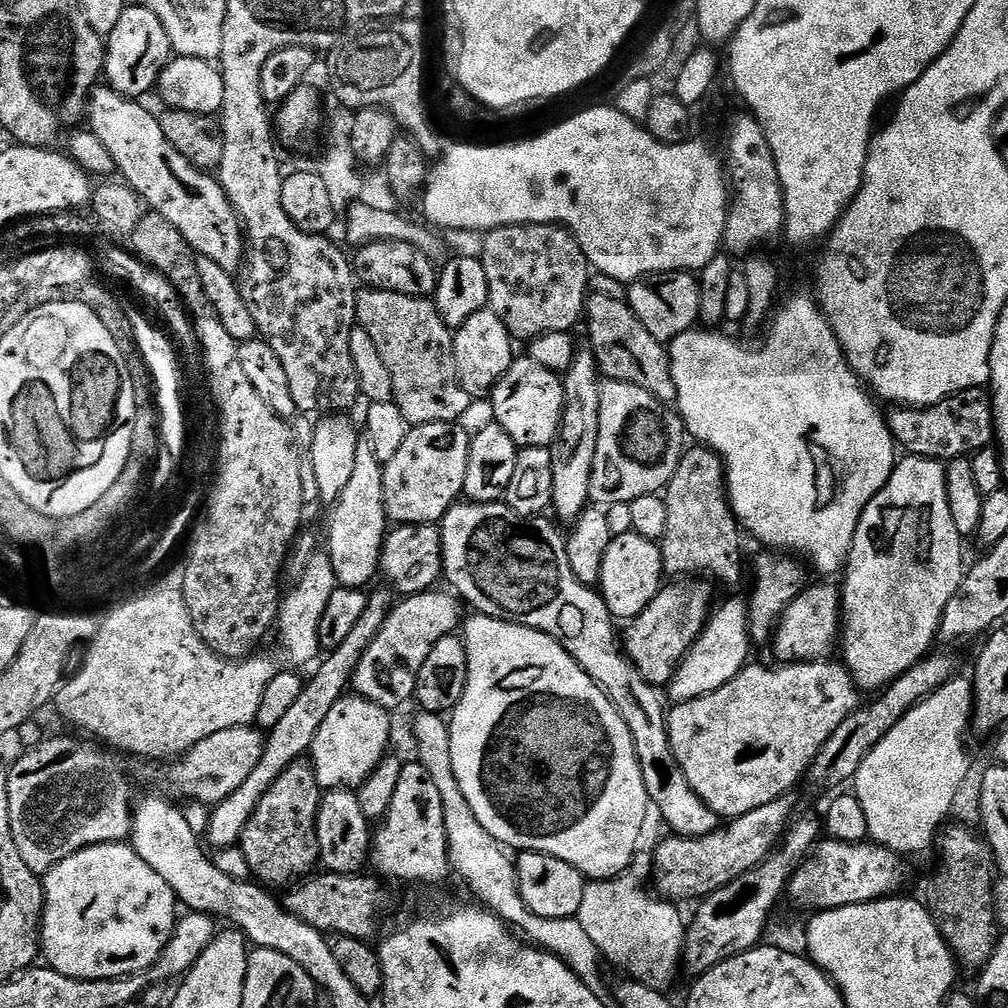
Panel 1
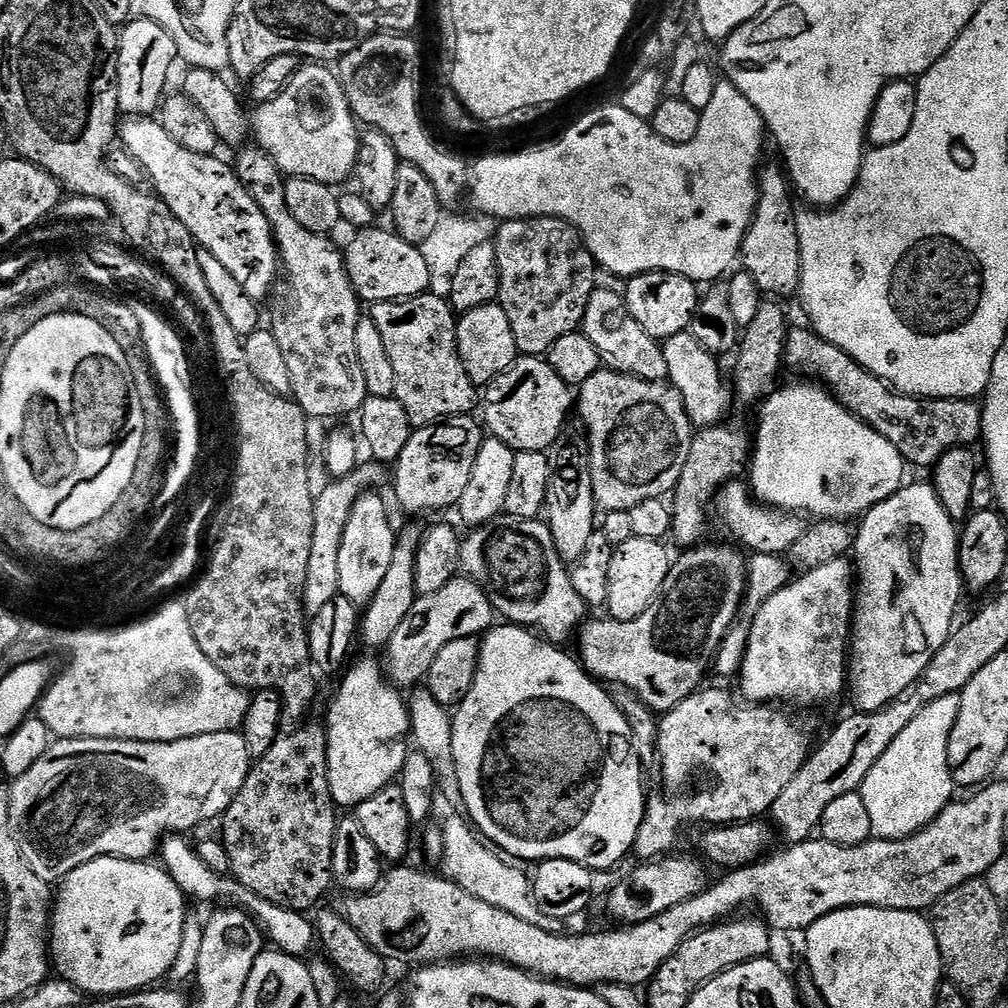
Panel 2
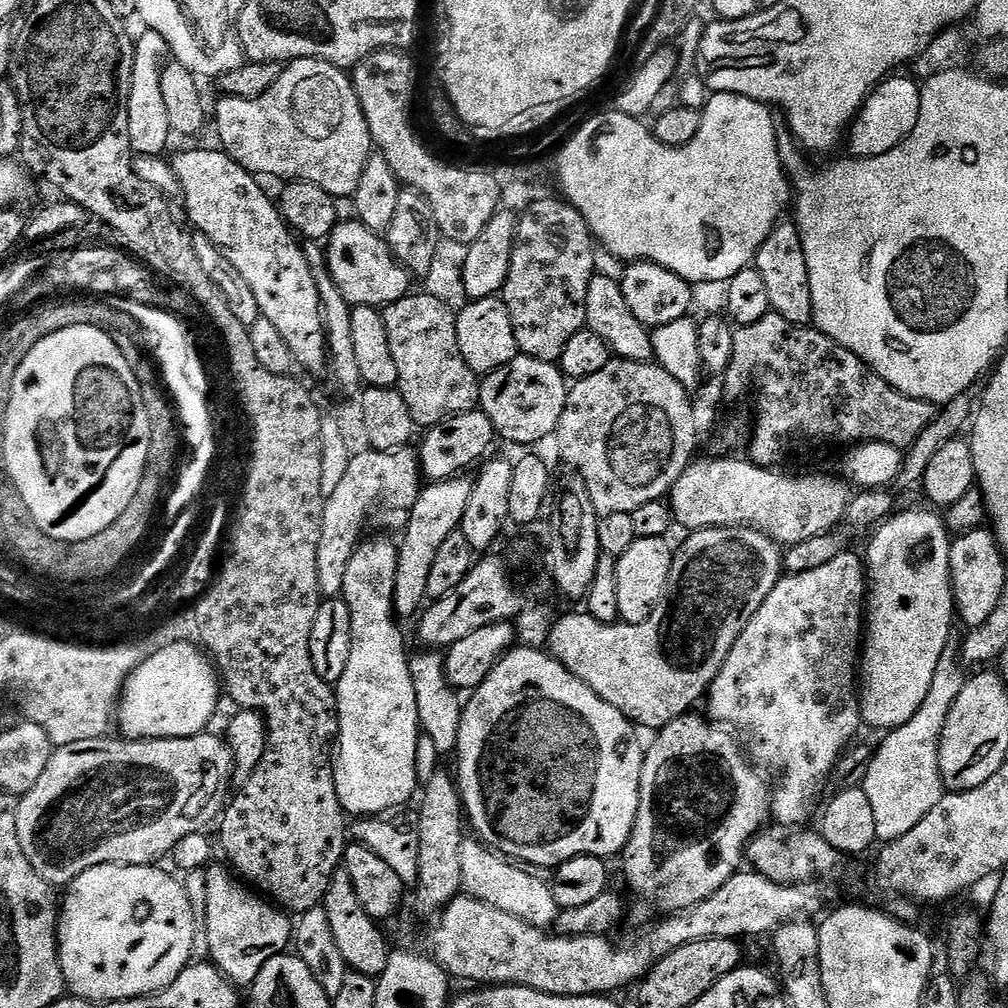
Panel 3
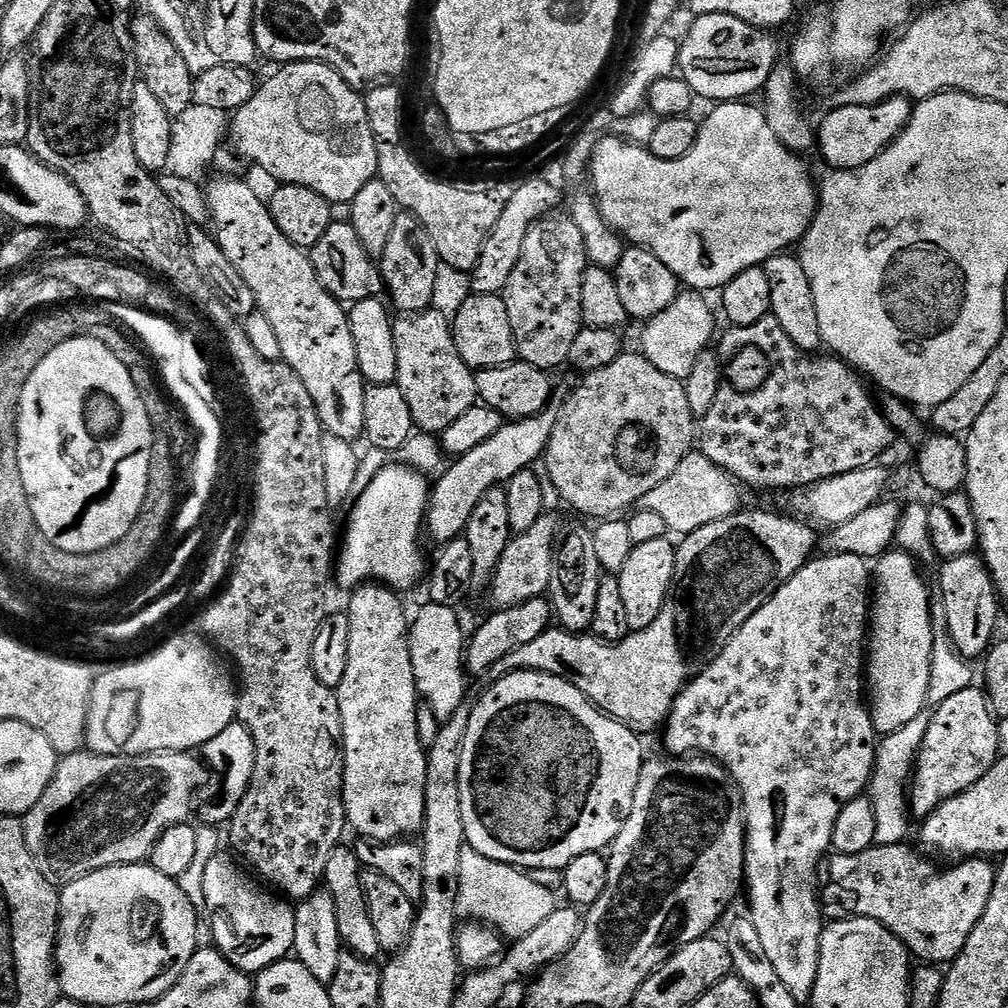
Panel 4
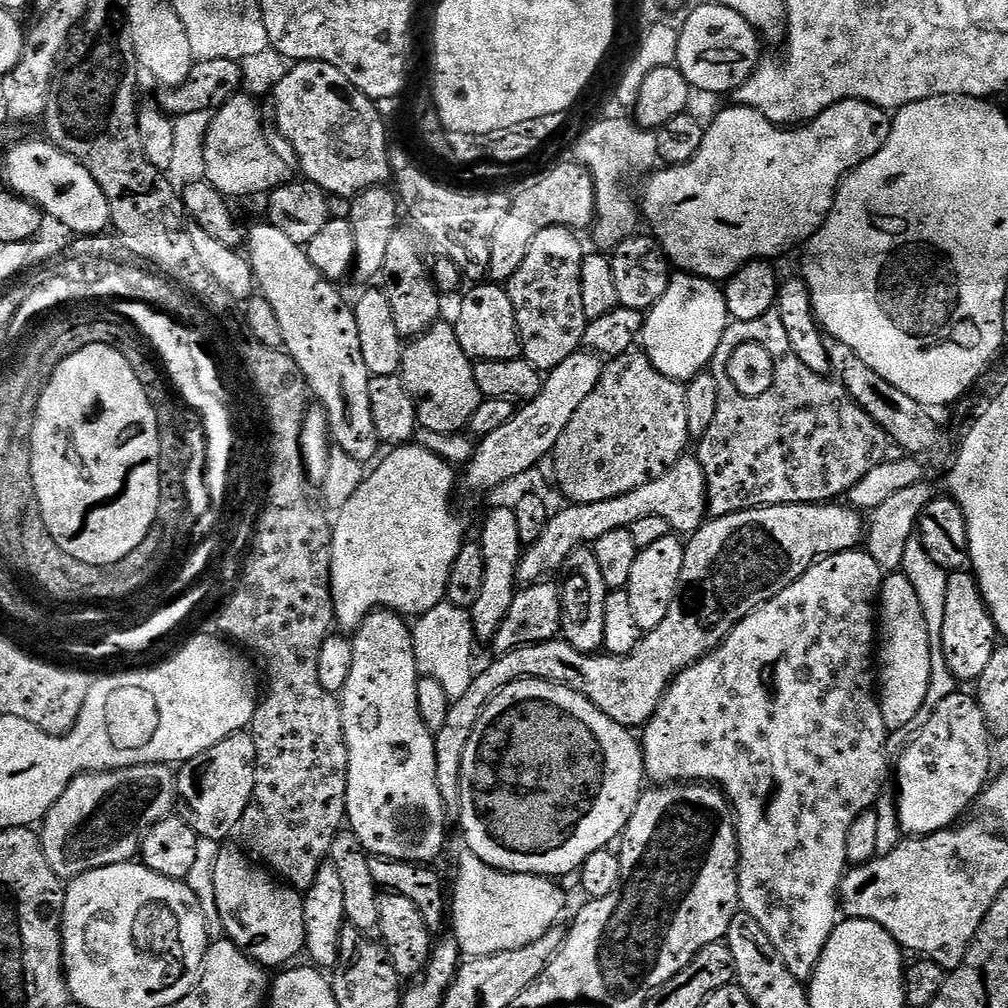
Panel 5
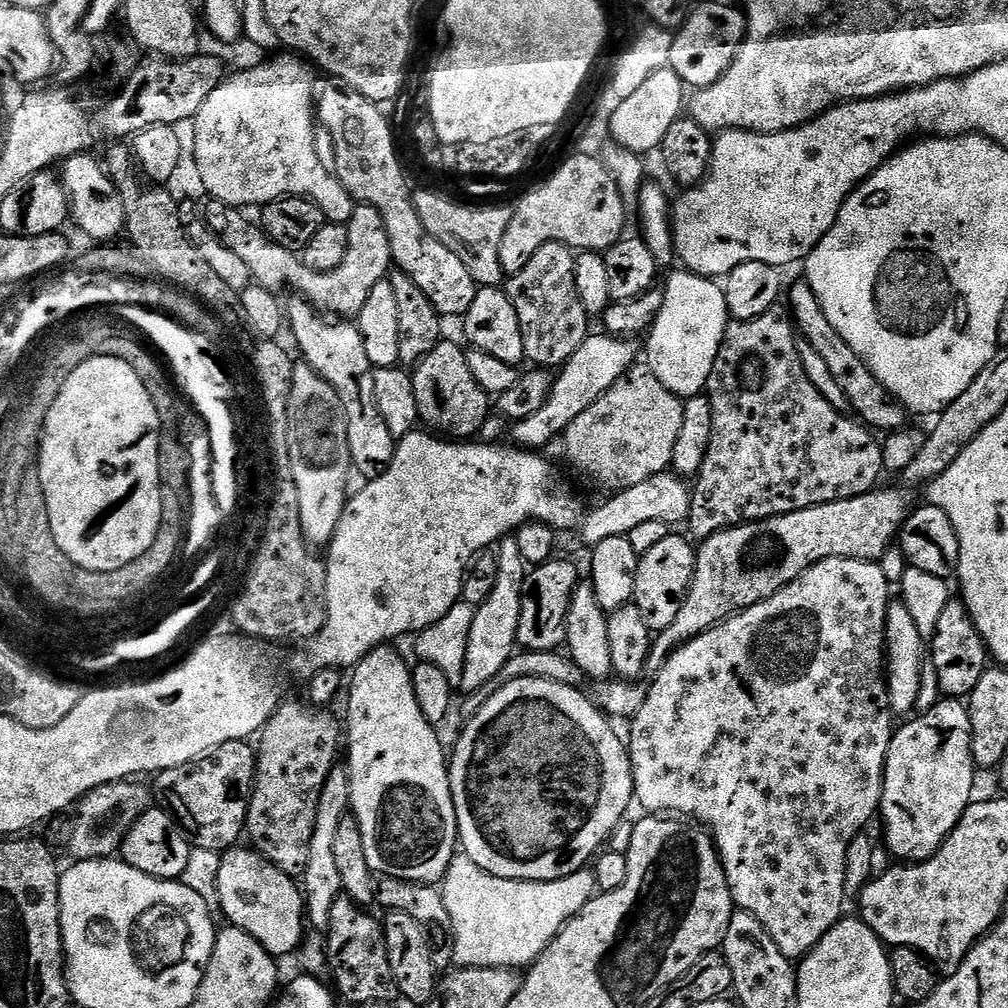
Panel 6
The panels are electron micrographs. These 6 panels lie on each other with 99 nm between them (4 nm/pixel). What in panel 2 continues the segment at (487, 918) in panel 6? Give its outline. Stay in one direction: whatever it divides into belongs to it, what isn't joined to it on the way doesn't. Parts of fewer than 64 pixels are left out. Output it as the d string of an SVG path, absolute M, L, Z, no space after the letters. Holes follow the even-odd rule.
M460 814L448 815L452 816L446 817L444 824L442 823L444 834L443 875L447 879L453 880L458 886L462 886L462 890L466 890L466 894L474 894L474 898L482 898L482 902L490 902L490 906L498 906L498 910L506 910L506 914L514 914L534 926L542 926L542 930L564 932L565 921L551 920L549 916L542 914L536 900L531 896L532 885L529 873L515 868L515 866L520 866L509 862L499 851L489 847L478 835L477 829L463 815L461 815L462 817Z

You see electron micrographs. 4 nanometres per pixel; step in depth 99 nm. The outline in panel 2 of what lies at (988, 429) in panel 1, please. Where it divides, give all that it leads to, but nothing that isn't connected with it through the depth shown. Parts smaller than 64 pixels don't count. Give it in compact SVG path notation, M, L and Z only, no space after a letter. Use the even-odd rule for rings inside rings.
M793 327L789 331L788 341L784 344L784 364L797 368L804 375L801 377L811 378L826 386L847 412L852 412L863 424L869 424L878 434L882 434L882 438L886 438L909 465L931 469L951 448L966 448L981 439L984 414L975 399L930 400L905 396L854 362L846 350L826 342L826 338L813 332L811 327L803 327Z

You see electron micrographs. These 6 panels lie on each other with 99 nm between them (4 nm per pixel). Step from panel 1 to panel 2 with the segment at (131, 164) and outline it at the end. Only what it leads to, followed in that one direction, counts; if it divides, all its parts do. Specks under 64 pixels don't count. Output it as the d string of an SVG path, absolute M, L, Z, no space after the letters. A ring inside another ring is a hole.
M156 118L125 119L119 125L118 140L138 161L147 179L148 176L152 179L155 195L170 206L197 245L210 250L234 274L252 300L263 302L272 283L275 280L277 283L280 254L266 214L262 214L258 202L254 202L244 183L236 177L235 167L231 163L223 164L219 155L203 156L178 146Z

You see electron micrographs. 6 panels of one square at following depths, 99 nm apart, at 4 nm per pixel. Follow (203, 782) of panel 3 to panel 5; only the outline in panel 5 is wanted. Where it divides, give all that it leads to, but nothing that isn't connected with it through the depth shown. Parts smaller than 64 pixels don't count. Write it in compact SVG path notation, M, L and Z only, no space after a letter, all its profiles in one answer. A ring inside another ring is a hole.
M143 764L142 766L130 766L129 768L110 770L109 772L81 772L80 775L75 776L68 783L62 796L58 798L58 802L54 802L54 806L48 811L47 816L42 821L42 827L39 829L38 835L42 850L46 854L46 862L50 862L50 870L54 870L54 874L64 882L71 882L77 876L86 874L95 868L105 868L106 866L114 866L115 864L127 864L139 853L140 841L143 840L145 832L153 828L159 820L166 820L169 816L173 815L175 804L176 772L167 764Z

